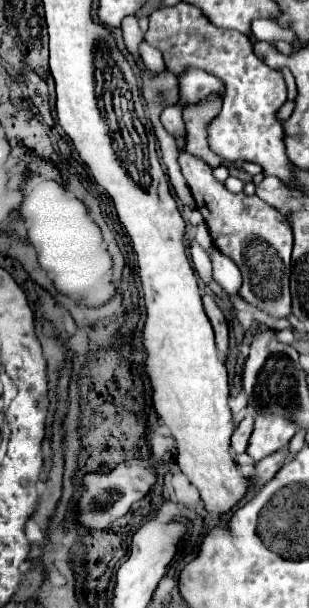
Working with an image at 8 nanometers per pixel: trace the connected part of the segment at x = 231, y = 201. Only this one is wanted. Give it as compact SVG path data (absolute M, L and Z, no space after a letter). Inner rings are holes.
M183 151L179 155L181 173L193 193L197 209L201 211L205 225L209 227L213 245L235 261L243 273L243 285L239 297L249 305L261 309L271 317L289 317L291 315L291 293L289 293L289 275L291 275L291 249L293 235L289 223L279 211L257 199L255 195L229 193L223 183L215 181L211 167L201 159Z

